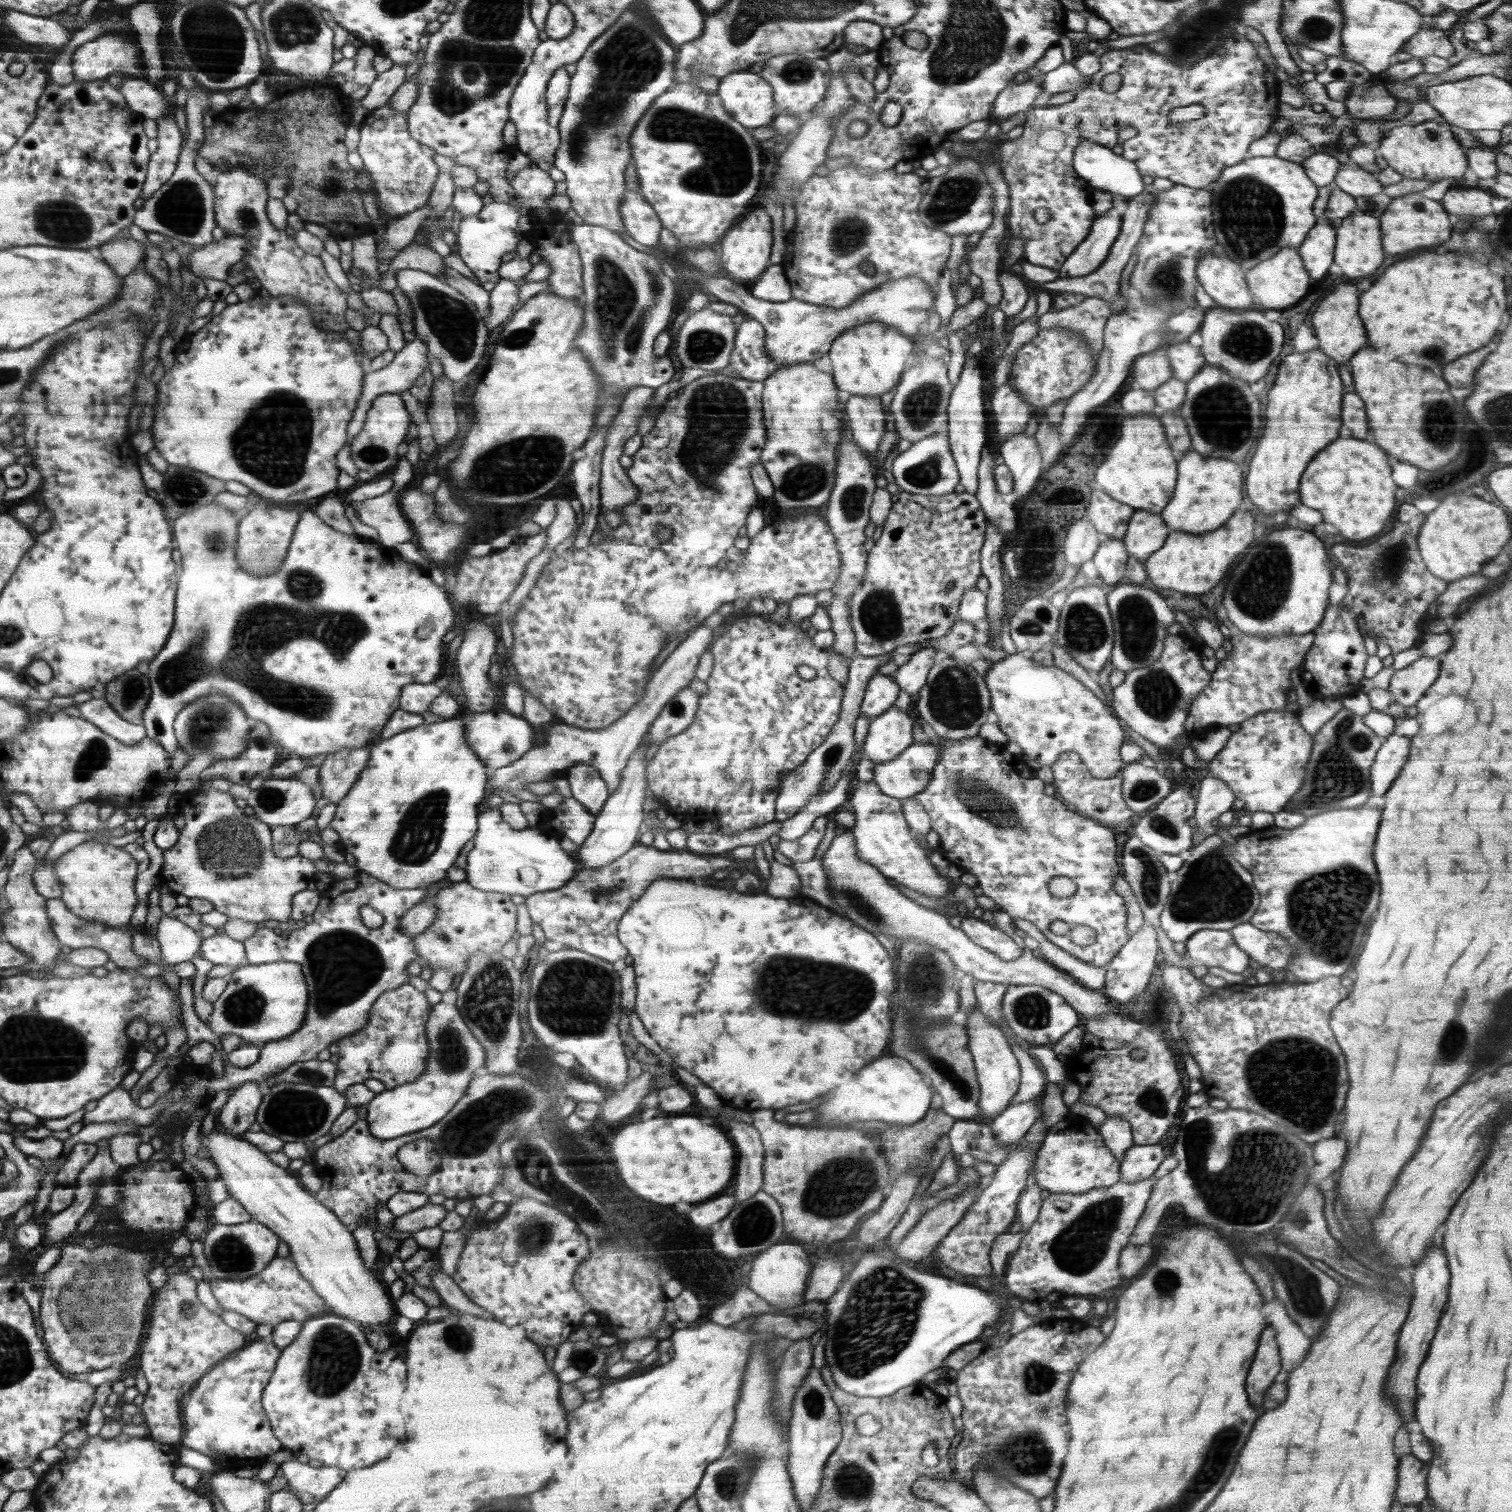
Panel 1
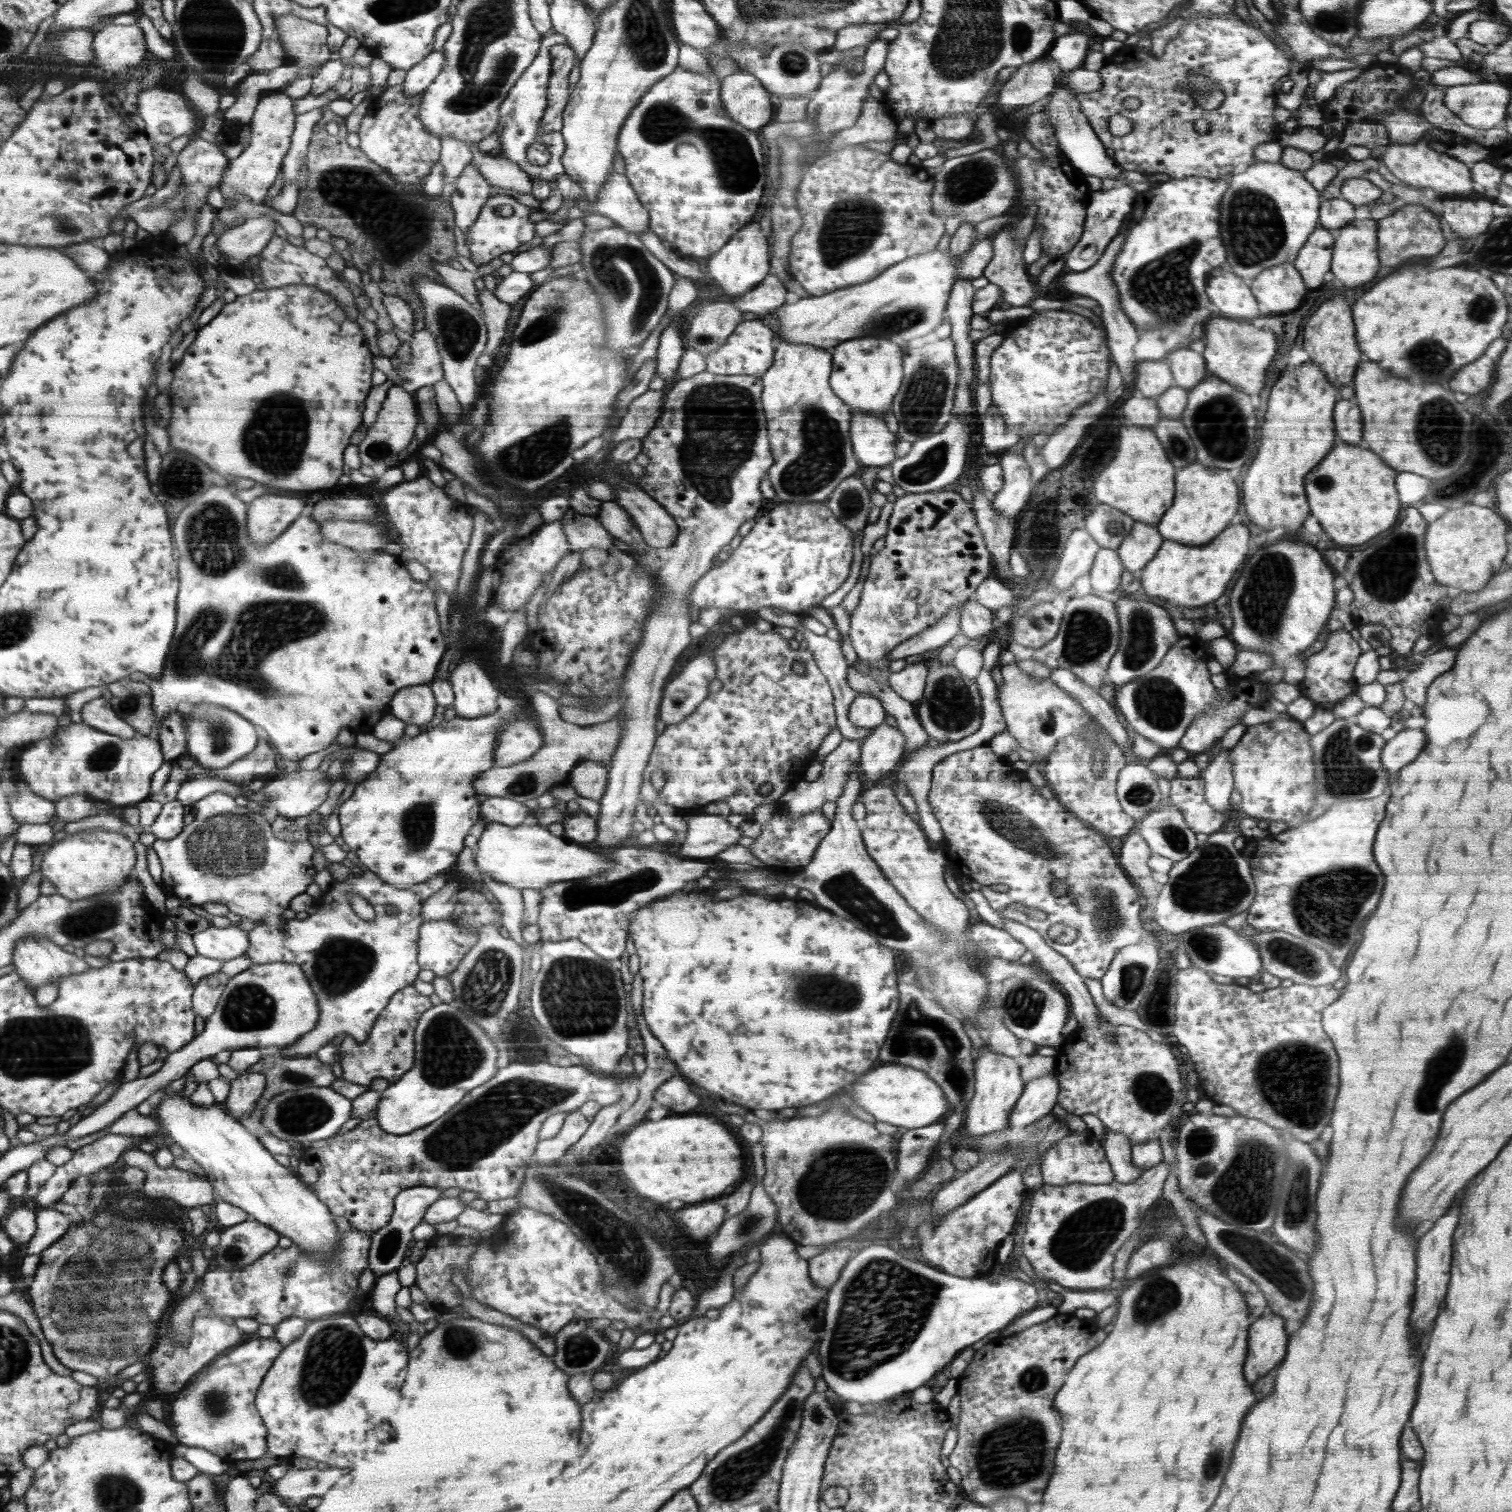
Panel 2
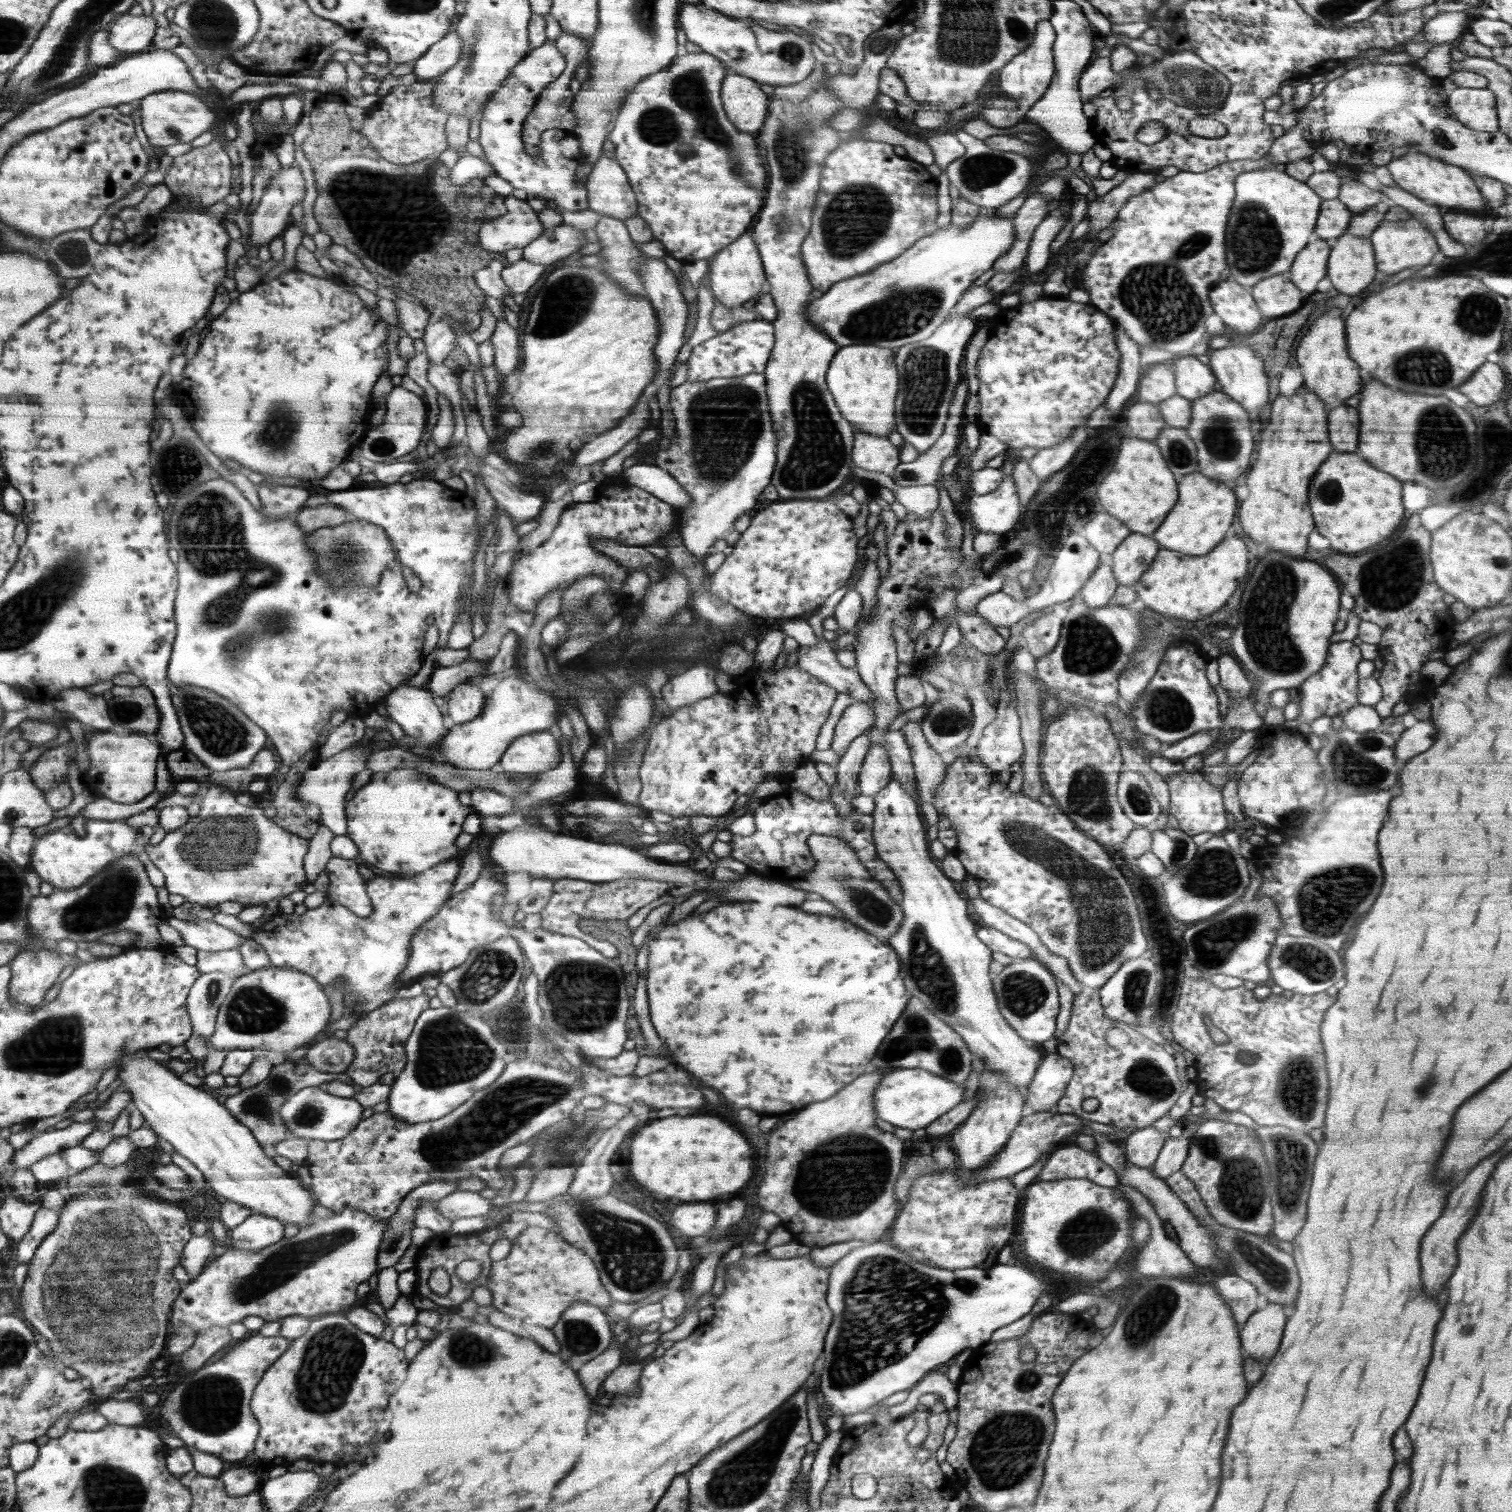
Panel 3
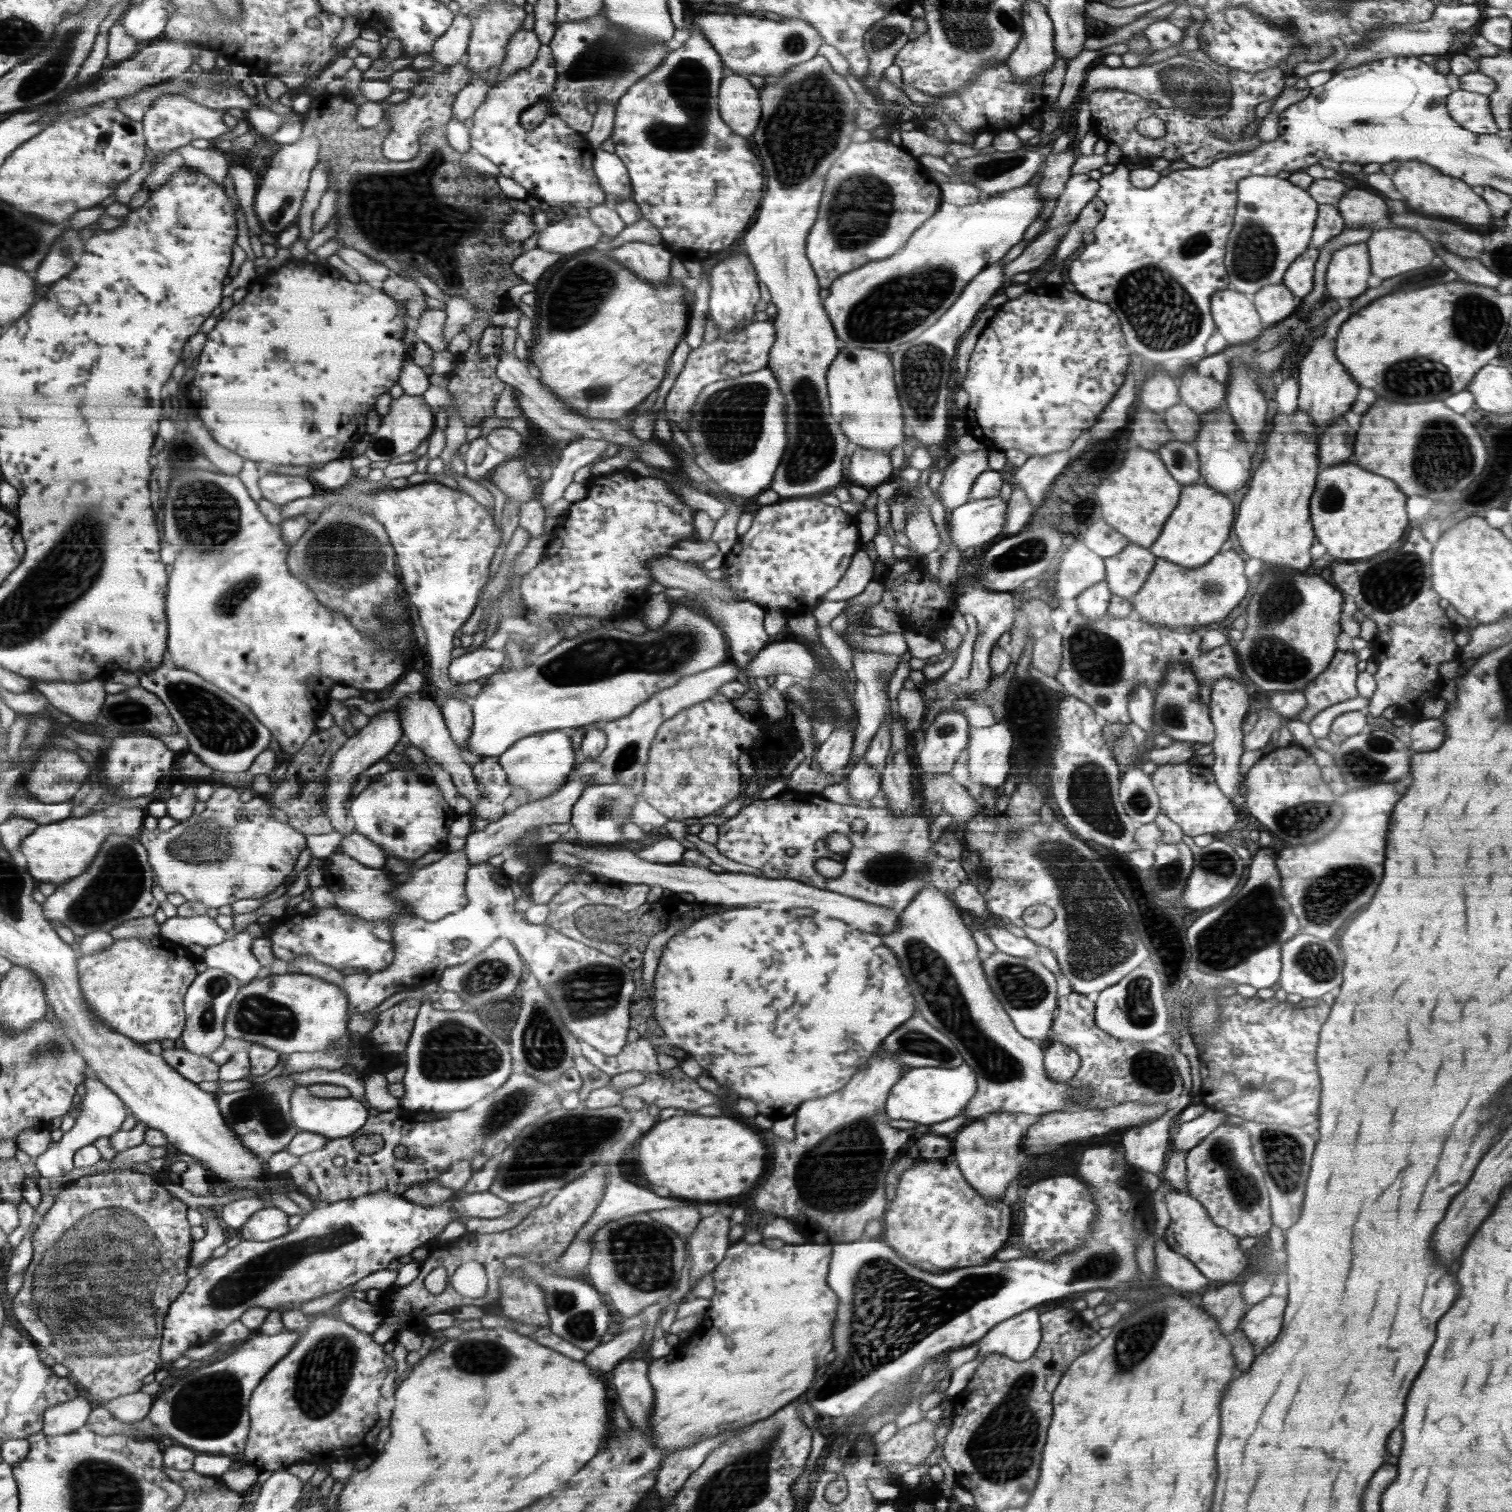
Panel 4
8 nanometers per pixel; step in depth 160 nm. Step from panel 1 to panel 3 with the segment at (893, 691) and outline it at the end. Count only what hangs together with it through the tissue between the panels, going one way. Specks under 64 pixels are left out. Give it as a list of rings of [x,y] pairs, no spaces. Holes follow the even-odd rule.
[[[854,700],[848,706],[835,727],[831,749],[841,756],[849,744],[875,723],[876,715],[872,704]]]

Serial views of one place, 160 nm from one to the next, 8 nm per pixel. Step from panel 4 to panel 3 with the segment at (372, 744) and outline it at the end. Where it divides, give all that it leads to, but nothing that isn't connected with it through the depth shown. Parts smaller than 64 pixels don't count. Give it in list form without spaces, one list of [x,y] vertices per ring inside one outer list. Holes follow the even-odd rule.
[[[365,737],[351,747],[342,750],[342,752],[311,766],[304,773],[301,784],[297,786],[295,797],[301,802],[317,804],[321,810],[322,824],[330,829],[335,836],[345,835],[348,830],[348,816],[346,816],[345,811],[347,801],[344,797],[351,788],[352,778],[366,768],[369,756],[372,753],[364,748],[372,742],[375,741]]]

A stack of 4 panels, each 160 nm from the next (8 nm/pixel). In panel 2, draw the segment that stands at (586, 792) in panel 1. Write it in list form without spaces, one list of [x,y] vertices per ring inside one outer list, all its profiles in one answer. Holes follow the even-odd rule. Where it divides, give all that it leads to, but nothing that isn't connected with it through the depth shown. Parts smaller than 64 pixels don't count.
[[[588,760],[573,767],[566,783],[578,796],[599,801],[608,790],[609,771],[600,762]]]

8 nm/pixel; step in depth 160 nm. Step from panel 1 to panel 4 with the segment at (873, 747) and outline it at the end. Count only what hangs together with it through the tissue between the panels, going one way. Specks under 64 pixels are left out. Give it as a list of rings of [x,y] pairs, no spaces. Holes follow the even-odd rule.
[[[862,760],[849,767],[843,774],[853,801],[867,804],[881,788],[881,774],[868,762]]]

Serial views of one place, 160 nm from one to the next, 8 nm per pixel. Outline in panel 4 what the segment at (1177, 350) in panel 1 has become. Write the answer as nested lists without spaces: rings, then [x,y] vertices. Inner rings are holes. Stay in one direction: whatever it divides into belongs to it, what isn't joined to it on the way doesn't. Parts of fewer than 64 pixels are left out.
[[[1195,367],[1187,368],[1178,378],[1181,403],[1201,414],[1225,406],[1226,385],[1198,374]]]

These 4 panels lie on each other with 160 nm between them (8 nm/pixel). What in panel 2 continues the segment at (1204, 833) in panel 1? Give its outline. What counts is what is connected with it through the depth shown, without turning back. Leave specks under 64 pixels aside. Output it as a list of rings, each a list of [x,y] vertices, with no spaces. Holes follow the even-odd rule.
[[[1229,749],[1212,756],[1206,768],[1200,772],[1205,782],[1204,798],[1216,812],[1224,813],[1230,808],[1230,794],[1233,789],[1233,766],[1229,759]]]

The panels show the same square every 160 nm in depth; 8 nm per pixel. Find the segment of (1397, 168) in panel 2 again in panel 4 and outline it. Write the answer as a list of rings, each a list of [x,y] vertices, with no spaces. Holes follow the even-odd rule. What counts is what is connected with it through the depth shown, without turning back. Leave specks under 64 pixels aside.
[[[1404,162],[1392,176],[1397,192],[1402,192],[1408,200],[1408,206],[1416,214],[1434,214],[1442,218],[1460,220],[1472,226],[1486,226],[1490,222],[1490,206],[1480,198],[1479,190],[1470,188],[1462,180],[1448,176],[1430,168],[1422,162]]]

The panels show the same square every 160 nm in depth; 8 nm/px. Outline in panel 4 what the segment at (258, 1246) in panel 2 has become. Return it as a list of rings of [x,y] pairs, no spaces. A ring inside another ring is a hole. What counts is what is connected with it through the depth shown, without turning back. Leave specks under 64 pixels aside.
[[[272,1205],[252,1214],[239,1230],[243,1240],[256,1241],[274,1240],[290,1232],[288,1216]]]

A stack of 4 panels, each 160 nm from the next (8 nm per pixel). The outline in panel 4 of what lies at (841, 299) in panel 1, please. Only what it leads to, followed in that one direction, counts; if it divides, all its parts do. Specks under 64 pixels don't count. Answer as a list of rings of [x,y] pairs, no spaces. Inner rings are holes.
[[[872,138],[867,142],[851,142],[848,147],[844,149],[844,152],[832,163],[830,170],[827,172],[825,178],[824,191],[820,201],[819,211],[817,212],[816,222],[812,225],[805,246],[805,253],[814,269],[817,273],[817,279],[820,281],[821,288],[829,288],[841,275],[845,275],[847,272],[856,271],[857,268],[865,266],[866,263],[870,263],[874,260],[886,259],[890,255],[894,255],[900,251],[901,248],[906,246],[914,231],[922,227],[923,224],[929,220],[929,218],[936,212],[938,205],[941,203],[941,191],[939,183],[936,182],[930,175],[928,169],[921,163],[921,161],[913,154],[904,150],[901,147],[894,145],[887,138],[877,139]]]

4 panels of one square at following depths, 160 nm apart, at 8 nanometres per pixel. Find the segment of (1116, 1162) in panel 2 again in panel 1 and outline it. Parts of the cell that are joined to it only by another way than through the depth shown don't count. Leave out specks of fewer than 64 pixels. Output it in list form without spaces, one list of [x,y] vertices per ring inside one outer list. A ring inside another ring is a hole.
[[[1118,1115],[1106,1116],[1098,1129],[1106,1148],[1112,1152],[1119,1164],[1128,1150],[1135,1146],[1130,1123]]]

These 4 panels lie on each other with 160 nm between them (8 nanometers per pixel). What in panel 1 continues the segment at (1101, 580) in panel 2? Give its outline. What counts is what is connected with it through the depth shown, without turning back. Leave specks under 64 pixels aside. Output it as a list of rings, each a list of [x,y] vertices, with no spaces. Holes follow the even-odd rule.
[[[1116,538],[1102,539],[1099,548],[1094,553],[1094,564],[1100,572],[1100,578],[1106,584],[1125,581],[1128,557],[1128,551],[1122,540],[1116,540]]]

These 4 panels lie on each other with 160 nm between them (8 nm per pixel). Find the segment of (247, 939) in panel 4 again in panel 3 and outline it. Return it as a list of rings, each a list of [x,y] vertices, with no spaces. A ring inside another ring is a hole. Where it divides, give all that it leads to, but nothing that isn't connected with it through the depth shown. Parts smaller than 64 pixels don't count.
[[[234,948],[218,953],[198,950],[195,967],[202,972],[202,974],[225,972],[236,975],[237,977],[250,971],[250,969],[246,968],[243,964],[240,948]]]

